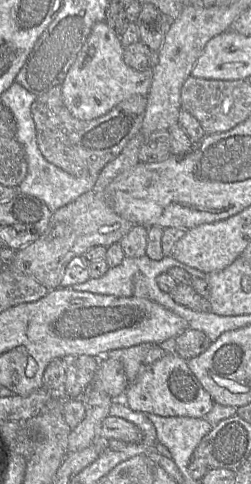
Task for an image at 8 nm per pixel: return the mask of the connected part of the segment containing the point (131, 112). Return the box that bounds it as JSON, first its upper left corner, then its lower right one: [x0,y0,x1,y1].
[31,85,147,177]

